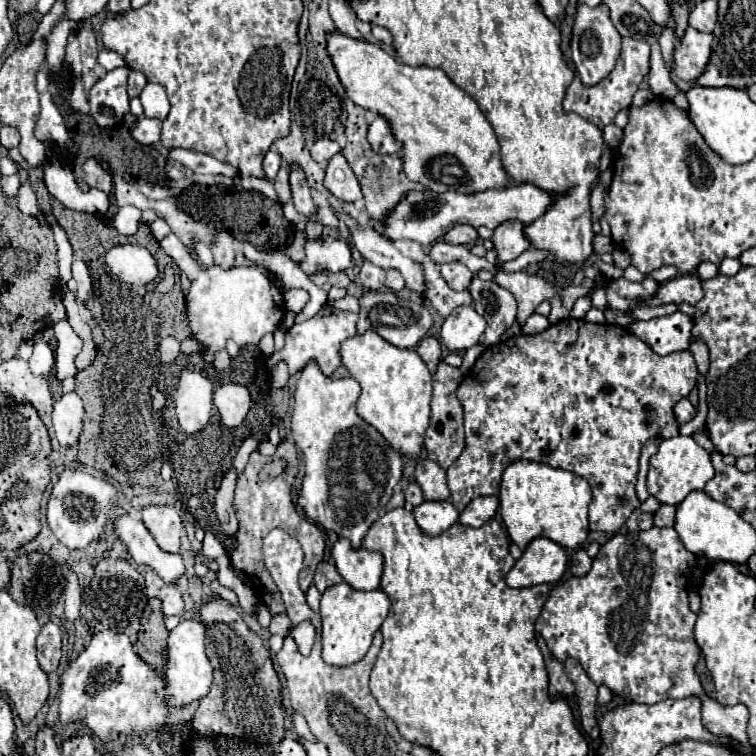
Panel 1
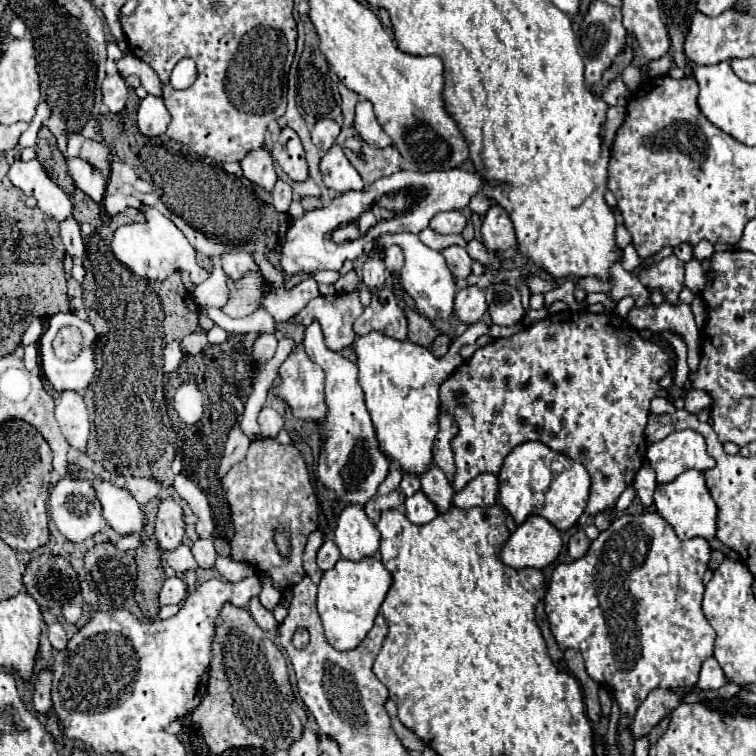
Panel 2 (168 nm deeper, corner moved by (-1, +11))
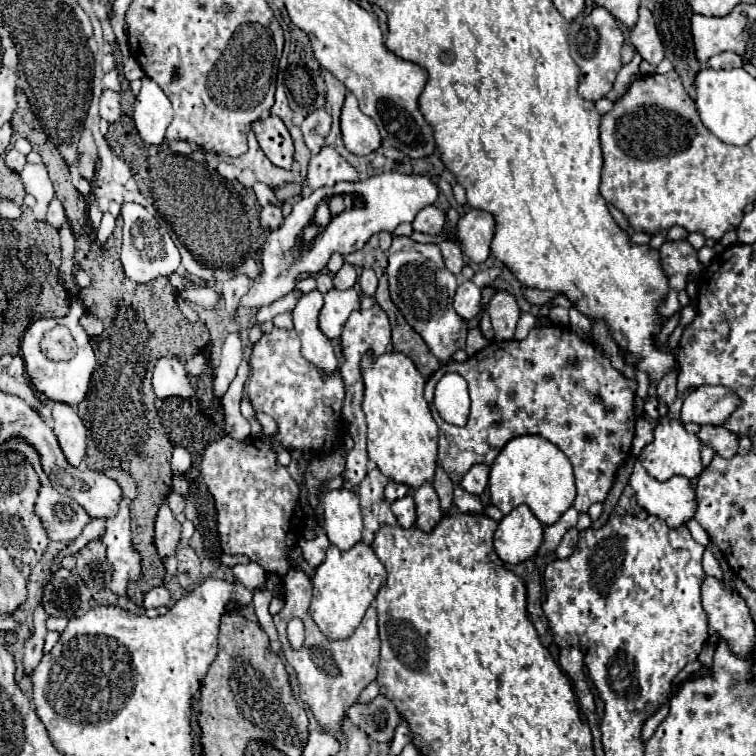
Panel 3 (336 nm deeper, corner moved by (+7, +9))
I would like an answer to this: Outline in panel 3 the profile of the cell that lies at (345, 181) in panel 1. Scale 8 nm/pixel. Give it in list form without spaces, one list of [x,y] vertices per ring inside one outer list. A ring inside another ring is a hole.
[[[323,146],[319,154],[311,156],[309,170],[305,176],[305,188],[311,192],[321,186],[333,186],[337,182],[357,182],[357,180],[359,172],[331,146]]]

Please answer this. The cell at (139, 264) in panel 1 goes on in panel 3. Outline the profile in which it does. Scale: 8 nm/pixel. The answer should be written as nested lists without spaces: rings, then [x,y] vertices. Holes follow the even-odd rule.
[[[123,204],[121,206],[123,218],[123,248],[121,248],[121,264],[125,274],[133,282],[149,282],[159,276],[171,276],[179,268],[179,250],[173,244],[167,228],[163,228],[153,214],[147,212],[141,204]]]

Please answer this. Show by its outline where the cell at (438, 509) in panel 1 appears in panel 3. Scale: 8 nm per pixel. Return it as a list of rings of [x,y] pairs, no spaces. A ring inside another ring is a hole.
[[[411,492],[405,498],[395,500],[391,504],[391,510],[393,510],[393,514],[397,518],[397,524],[401,528],[413,528],[415,526],[417,514],[415,514],[415,502],[413,502],[413,494]]]

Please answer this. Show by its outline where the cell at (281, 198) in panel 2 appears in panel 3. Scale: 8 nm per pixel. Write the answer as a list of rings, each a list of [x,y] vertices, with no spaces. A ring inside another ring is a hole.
[[[271,204],[265,206],[265,208],[261,210],[259,222],[261,222],[261,226],[267,228],[267,230],[277,230],[277,228],[281,226],[281,222],[283,222],[281,208],[279,208],[279,206],[271,206]]]

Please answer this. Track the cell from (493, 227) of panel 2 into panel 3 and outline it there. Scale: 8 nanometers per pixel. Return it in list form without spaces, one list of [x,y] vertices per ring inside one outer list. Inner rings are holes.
[[[469,210],[465,212],[455,228],[455,234],[463,246],[463,252],[473,262],[485,262],[491,254],[491,238],[493,238],[493,216],[485,210]]]

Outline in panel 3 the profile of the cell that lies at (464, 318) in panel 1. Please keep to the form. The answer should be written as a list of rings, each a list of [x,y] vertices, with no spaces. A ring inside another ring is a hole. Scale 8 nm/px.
[[[471,280],[461,282],[455,292],[453,306],[461,318],[465,320],[475,318],[481,312],[481,288],[475,286]]]

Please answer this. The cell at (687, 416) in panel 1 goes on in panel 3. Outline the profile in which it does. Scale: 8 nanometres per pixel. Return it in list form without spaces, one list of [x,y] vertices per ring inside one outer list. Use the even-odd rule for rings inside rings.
[[[699,386],[685,396],[681,420],[695,422],[699,426],[723,424],[737,408],[741,398],[725,386]]]

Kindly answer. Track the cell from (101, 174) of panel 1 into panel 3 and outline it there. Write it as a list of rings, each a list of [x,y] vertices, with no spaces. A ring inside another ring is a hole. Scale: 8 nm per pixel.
[[[85,130],[79,140],[79,174],[91,180],[95,174],[95,162],[97,162],[97,144],[91,136],[91,130]]]

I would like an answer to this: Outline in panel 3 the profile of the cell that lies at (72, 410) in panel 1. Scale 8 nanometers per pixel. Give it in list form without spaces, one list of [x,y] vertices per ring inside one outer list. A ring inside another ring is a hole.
[[[63,402],[53,404],[53,424],[55,424],[55,436],[61,444],[61,450],[69,464],[79,466],[85,456],[87,446],[87,434],[85,424],[79,418],[77,410],[73,406],[65,406]]]

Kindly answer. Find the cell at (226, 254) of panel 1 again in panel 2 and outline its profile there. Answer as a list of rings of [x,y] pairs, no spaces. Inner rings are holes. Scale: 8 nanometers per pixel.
[[[233,246],[227,252],[223,252],[221,254],[221,262],[223,262],[223,270],[233,280],[241,278],[245,272],[259,270],[259,266],[253,262],[253,258],[247,252],[243,252],[239,246]]]

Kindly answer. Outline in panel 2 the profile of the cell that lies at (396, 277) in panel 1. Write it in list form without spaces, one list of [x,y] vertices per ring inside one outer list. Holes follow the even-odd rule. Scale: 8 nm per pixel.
[[[391,246],[385,250],[385,264],[389,274],[399,274],[403,268],[403,252],[397,246]]]

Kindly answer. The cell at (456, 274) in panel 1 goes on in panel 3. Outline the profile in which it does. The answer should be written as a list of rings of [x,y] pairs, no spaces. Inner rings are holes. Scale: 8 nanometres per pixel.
[[[447,240],[447,242],[441,242],[439,246],[441,246],[441,254],[443,254],[443,260],[445,260],[445,266],[447,266],[455,276],[461,274],[461,268],[465,266],[465,262],[463,262],[463,252],[461,252],[459,244]]]

